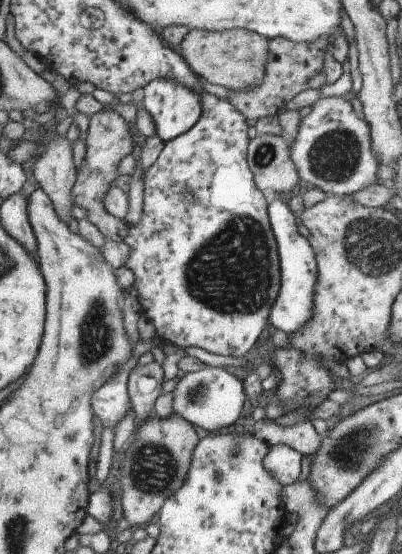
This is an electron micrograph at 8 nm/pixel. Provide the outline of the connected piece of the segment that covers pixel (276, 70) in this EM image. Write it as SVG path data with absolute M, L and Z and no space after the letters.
M320 37L312 42L292 42L285 38L267 39L267 59L264 65L262 81L248 91L228 91L227 103L230 103L246 122L253 124L261 117L276 115L276 109L286 101L306 89L318 89L327 84L324 75L324 55L328 41Z

